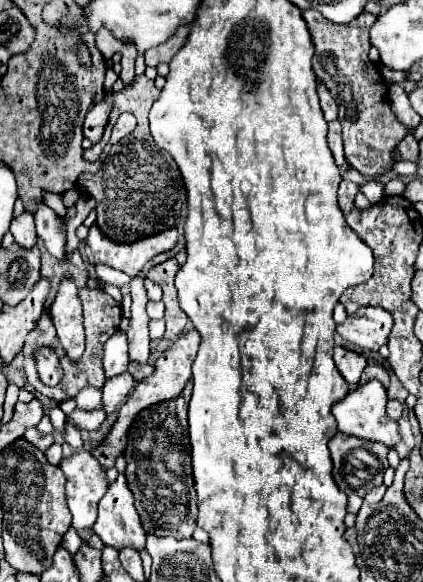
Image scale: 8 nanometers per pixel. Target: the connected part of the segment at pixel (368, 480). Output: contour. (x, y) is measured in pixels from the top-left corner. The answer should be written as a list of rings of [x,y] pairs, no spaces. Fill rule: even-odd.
[[[338,432],[334,438],[330,438],[328,448],[330,448],[332,462],[334,462],[332,476],[334,476],[336,484],[338,484],[338,488],[346,496],[358,494],[358,496],[364,498],[372,488],[376,488],[376,486],[382,484],[384,470],[390,466],[388,458],[386,458],[388,450],[390,450],[388,446],[382,446],[382,442],[366,442],[362,438],[354,438],[354,436]]]

